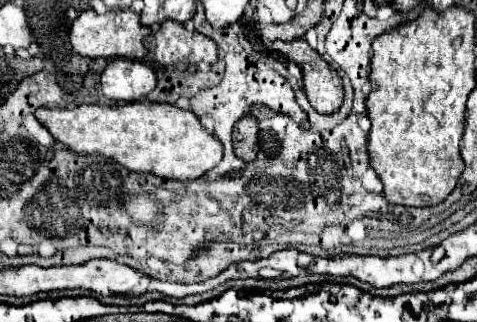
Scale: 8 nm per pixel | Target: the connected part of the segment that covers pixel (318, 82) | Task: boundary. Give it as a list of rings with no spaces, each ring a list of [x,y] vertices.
[[[305,39],[295,41],[275,41],[273,49],[285,55],[289,61],[295,61],[303,69],[303,89],[309,103],[323,115],[335,113],[343,103],[343,83],[337,71],[309,47]]]

